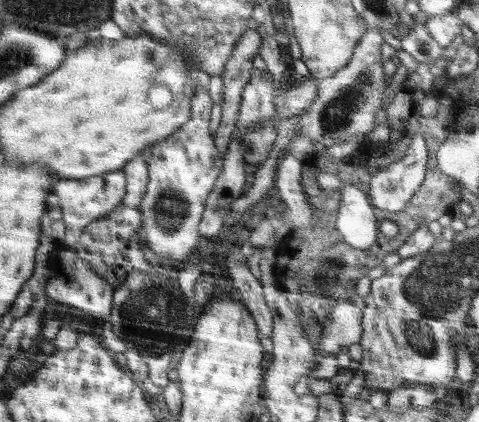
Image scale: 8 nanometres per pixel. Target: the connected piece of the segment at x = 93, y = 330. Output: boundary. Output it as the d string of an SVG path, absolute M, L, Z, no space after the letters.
M48 298L48 300L49 304L47 304L46 313L44 314L45 317L42 320L42 331L47 322L61 322L59 332L63 328L71 328L77 334L77 340L83 338L83 336L93 336L101 346L103 345L102 332L104 321L102 319L94 318L84 311L58 303L54 299Z

